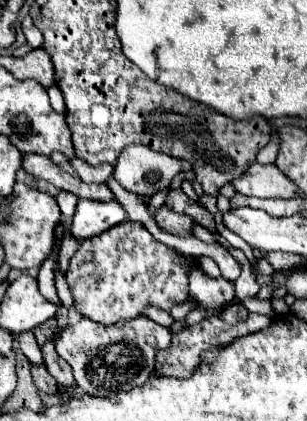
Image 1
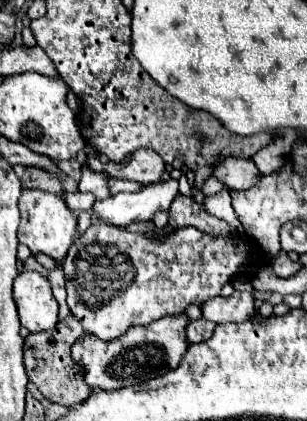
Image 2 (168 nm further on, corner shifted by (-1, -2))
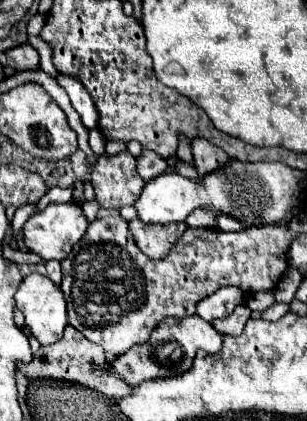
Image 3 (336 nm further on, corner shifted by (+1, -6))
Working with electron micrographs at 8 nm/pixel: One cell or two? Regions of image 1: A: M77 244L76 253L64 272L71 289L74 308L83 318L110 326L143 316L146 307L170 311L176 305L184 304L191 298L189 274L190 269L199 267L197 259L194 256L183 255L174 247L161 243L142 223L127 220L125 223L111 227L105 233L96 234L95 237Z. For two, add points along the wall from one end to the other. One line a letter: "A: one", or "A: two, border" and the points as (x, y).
A: one

